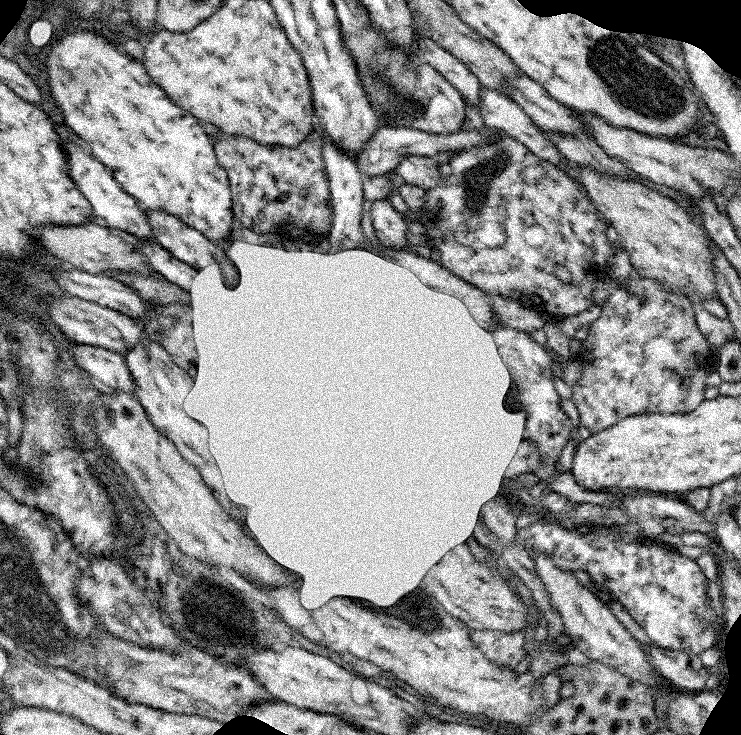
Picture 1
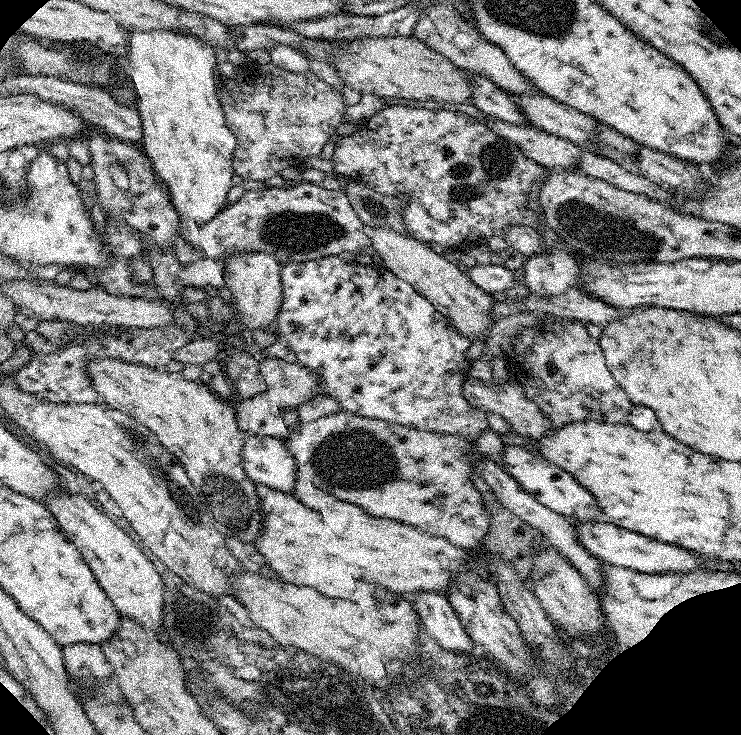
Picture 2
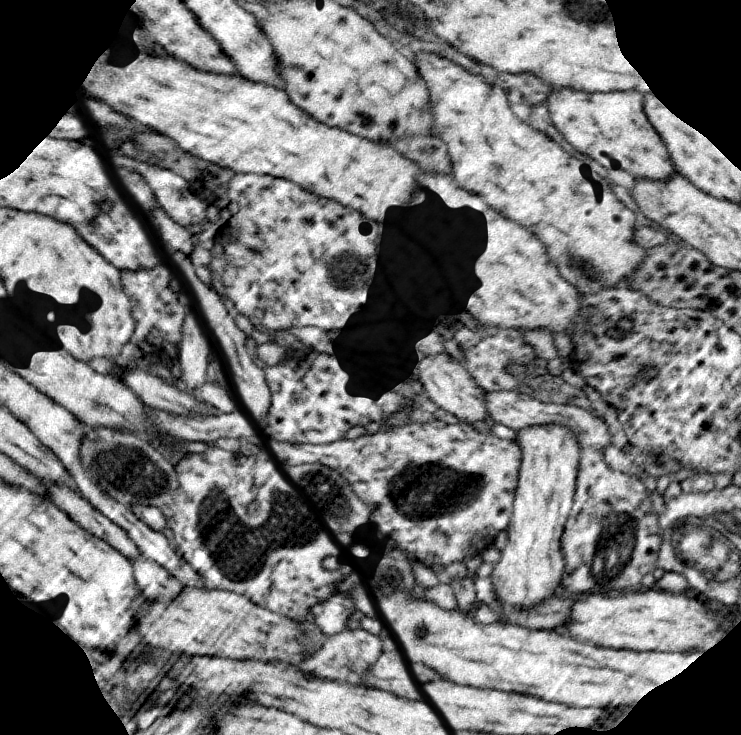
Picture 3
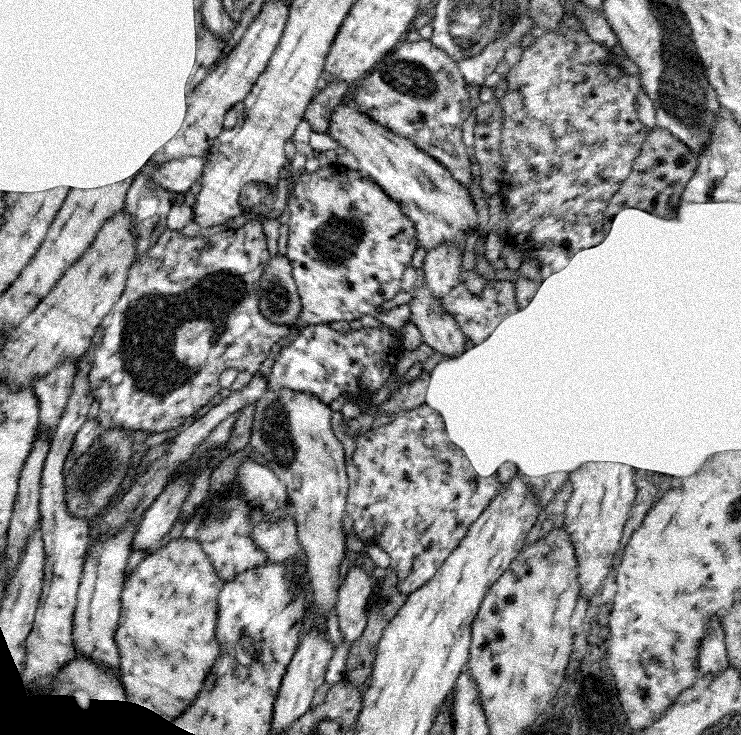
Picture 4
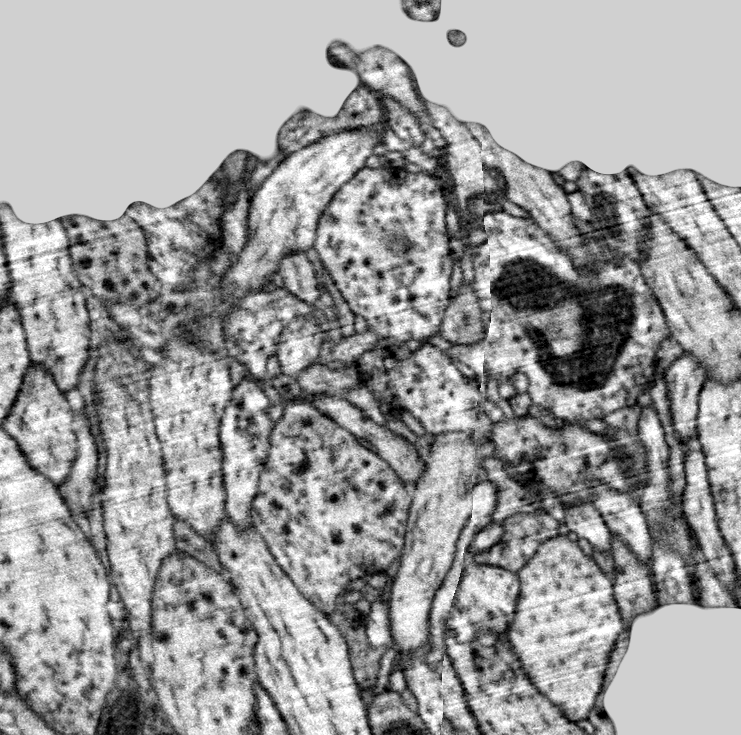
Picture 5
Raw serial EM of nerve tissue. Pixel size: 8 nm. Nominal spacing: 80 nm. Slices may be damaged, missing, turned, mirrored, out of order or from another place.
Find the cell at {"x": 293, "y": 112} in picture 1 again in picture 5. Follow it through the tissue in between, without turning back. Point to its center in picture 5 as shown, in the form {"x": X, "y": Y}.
{"x": 567, "y": 621}

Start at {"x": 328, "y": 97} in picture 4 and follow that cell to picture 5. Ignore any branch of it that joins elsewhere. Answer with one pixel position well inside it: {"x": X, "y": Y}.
{"x": 406, "y": 125}

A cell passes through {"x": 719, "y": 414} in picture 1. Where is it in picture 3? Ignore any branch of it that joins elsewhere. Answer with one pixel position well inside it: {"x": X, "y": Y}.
{"x": 527, "y": 573}

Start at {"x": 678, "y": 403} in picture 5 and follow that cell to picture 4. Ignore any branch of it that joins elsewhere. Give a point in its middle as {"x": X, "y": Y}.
{"x": 54, "y": 388}

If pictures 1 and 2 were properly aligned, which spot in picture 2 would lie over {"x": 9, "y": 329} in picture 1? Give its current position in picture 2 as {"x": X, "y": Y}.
{"x": 489, "y": 683}

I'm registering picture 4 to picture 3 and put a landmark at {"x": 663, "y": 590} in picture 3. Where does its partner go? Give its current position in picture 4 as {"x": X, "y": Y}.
{"x": 416, "y": 17}

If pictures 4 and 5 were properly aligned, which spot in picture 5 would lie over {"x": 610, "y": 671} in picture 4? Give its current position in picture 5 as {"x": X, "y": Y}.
{"x": 110, "y": 680}

